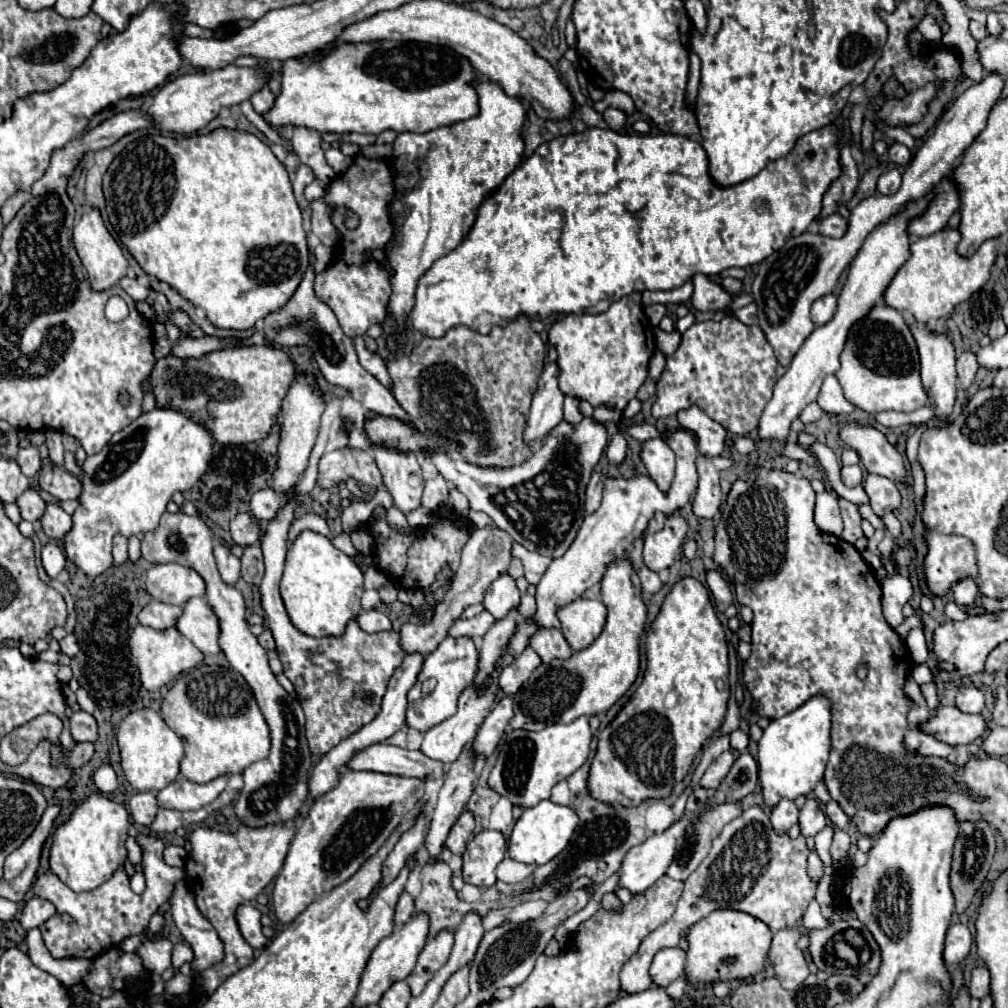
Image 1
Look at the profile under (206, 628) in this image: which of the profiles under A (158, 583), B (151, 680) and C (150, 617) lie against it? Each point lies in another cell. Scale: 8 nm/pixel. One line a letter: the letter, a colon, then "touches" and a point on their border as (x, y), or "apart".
A: touches (192, 597)
B: touches (189, 641)
C: touches (179, 616)

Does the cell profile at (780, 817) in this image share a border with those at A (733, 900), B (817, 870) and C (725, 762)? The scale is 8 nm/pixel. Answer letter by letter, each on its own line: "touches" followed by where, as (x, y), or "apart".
A: touches (772, 825)
B: apart
C: apart

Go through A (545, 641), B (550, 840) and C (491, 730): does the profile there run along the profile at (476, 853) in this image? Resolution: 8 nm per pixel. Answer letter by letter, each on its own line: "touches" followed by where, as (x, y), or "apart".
A: apart
B: touches (506, 846)
C: apart

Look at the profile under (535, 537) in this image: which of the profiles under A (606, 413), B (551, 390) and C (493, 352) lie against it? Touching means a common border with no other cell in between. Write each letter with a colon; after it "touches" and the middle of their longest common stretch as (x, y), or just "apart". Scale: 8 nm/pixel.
A: touches (594, 419)
B: touches (547, 434)
C: touches (493, 466)

